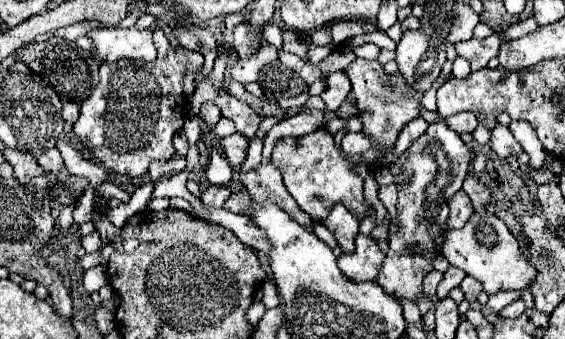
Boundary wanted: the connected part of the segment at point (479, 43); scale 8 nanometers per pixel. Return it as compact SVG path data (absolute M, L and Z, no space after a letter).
M492 34L492 36L482 38L482 40L480 38L472 38L468 42L458 42L456 44L456 52L458 52L458 56L466 58L470 62L470 66L472 66L472 72L476 72L476 70L486 68L486 64L494 56L498 56L498 50L500 50L502 42L504 40L498 34Z

